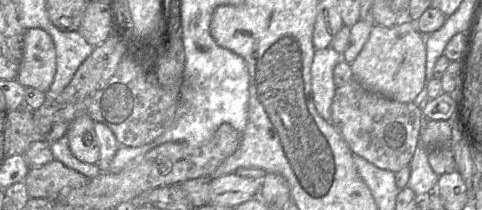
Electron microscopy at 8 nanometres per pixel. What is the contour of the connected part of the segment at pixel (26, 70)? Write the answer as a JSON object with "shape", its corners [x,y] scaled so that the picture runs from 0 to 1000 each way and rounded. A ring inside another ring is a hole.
{"shape":[[[81,133],[52,148],[48,262],[33,381],[50,414],[95,438],[116,343],[116,238],[106,171]]]}

